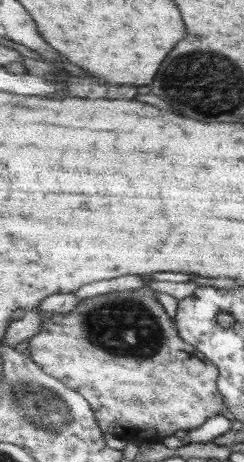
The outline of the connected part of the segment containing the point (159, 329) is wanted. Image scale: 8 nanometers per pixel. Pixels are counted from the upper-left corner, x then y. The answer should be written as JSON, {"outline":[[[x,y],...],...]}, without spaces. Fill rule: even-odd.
{"outline":[[[140,287],[134,290],[112,291],[82,299],[82,301],[76,305],[75,310],[67,312],[67,314],[61,316],[57,315],[56,317],[44,317],[40,331],[28,339],[28,343],[25,347],[30,349],[31,360],[40,366],[44,372],[56,377],[56,380],[60,380],[62,384],[68,384],[68,388],[80,392],[82,396],[88,396],[88,404],[91,405],[92,412],[95,413],[96,424],[100,424],[100,428],[106,432],[106,434],[132,438],[136,432],[141,432],[142,434],[154,432],[158,434],[160,438],[164,439],[166,436],[172,436],[174,434],[180,435],[186,430],[198,428],[202,426],[208,418],[212,418],[212,416],[216,416],[216,414],[222,414],[222,412],[228,413],[226,403],[224,403],[224,396],[219,388],[216,388],[216,378],[219,378],[219,368],[210,360],[207,360],[199,349],[188,344],[183,337],[176,334],[176,328],[174,328],[172,320],[168,318],[168,314],[164,312],[164,306],[158,302],[158,297],[156,297],[156,294],[154,294],[154,291],[150,288]]]}

